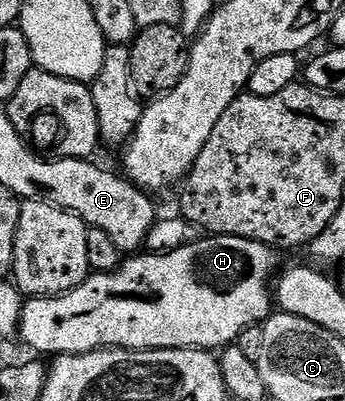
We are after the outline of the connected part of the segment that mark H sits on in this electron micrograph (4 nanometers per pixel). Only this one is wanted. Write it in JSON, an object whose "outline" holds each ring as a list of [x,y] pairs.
{"outline":[[[214,234],[204,235],[169,254],[135,254],[124,259],[114,272],[88,275],[85,283],[71,292],[28,299],[20,314],[18,335],[35,351],[32,353],[48,352],[51,358],[76,356],[99,348],[222,350],[236,343],[244,328],[256,327],[272,315],[273,277],[279,264],[275,256],[276,249],[256,240]]]}

